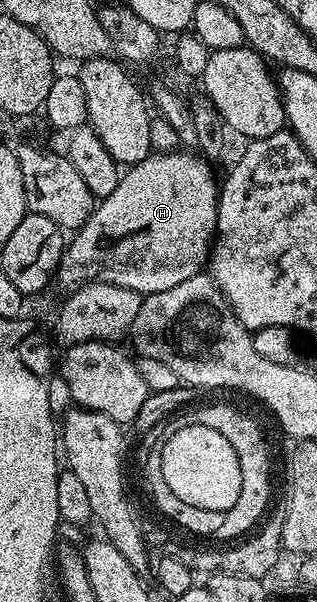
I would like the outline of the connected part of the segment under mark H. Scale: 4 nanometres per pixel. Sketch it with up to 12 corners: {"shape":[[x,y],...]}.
{"shape":[[191,151],[120,176],[66,242],[67,291],[146,295],[208,264],[220,186]]}

